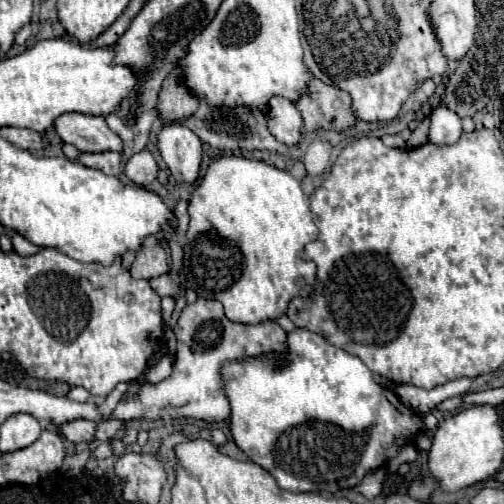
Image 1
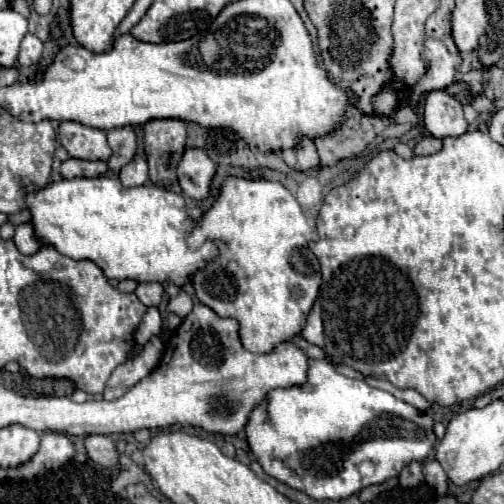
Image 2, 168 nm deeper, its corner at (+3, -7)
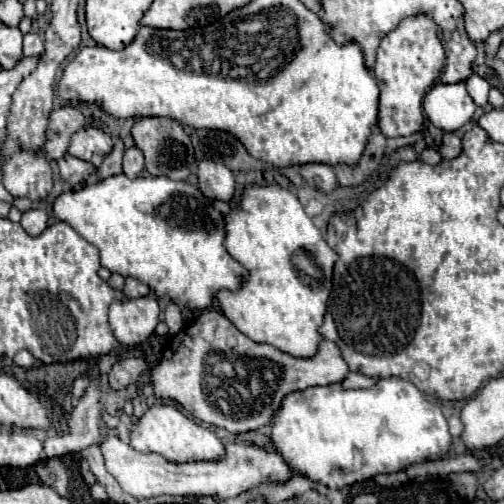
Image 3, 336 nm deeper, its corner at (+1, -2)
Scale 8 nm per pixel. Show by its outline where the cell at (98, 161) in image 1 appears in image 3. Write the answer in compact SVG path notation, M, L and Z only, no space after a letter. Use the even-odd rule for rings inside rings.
M64 155L60 161L58 161L58 167L60 167L60 175L64 181L68 181L72 187L84 183L92 173L94 169L86 163L86 161L80 161L72 155Z

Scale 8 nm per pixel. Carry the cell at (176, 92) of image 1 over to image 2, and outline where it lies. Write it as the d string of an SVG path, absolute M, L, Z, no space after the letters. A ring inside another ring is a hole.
M148 120L144 124L144 150L150 166L150 180L168 188L176 180L176 164L186 148L184 120Z

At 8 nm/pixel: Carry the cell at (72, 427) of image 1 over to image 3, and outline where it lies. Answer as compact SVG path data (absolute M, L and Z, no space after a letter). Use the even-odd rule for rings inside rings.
M108 437L102 445L102 455L106 459L106 469L114 475L120 487L136 499L152 499L160 495L180 495L180 497L218 497L228 499L248 489L264 483L286 483L296 473L282 459L280 453L270 453L249 442L228 441L226 455L220 461L193 461L172 463L158 453L140 453L118 437Z

